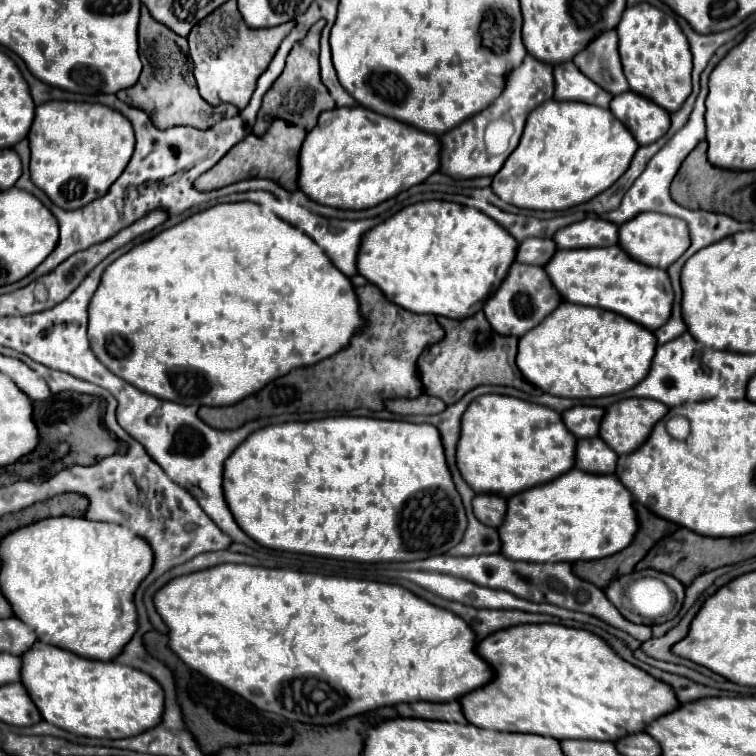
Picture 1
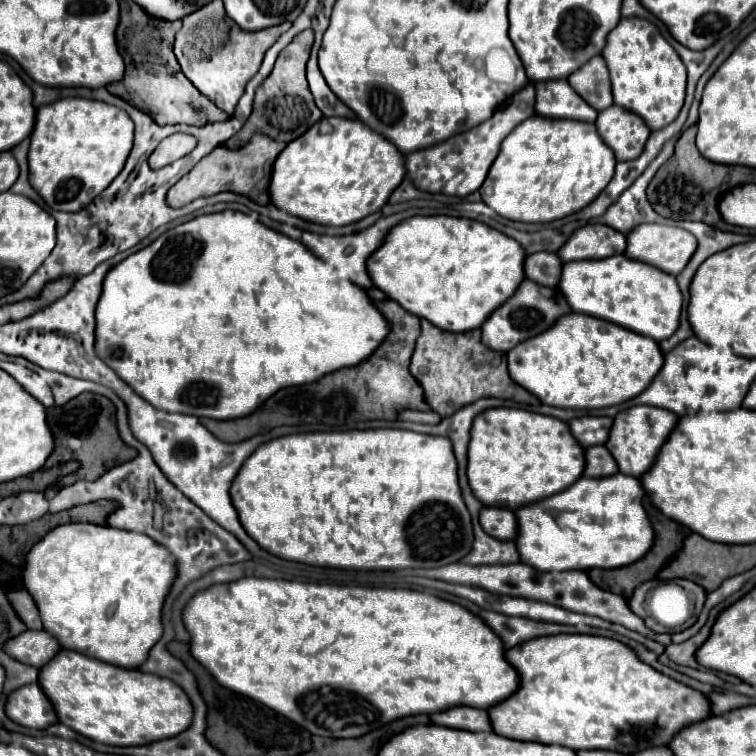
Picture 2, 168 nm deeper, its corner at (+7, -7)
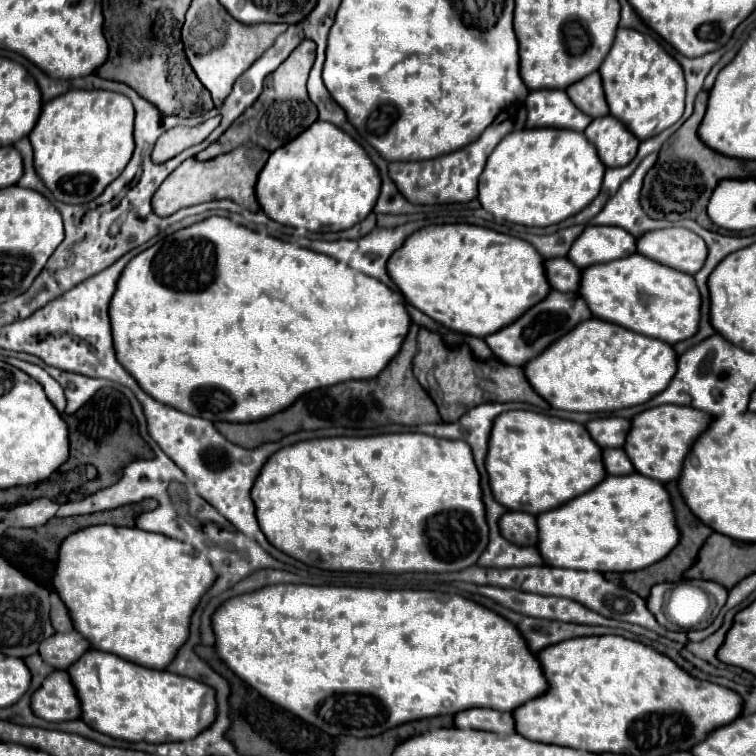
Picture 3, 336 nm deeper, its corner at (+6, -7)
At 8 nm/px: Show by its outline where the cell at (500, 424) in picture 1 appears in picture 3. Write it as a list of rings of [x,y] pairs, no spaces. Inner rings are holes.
[[[506,411],[496,419],[488,443],[486,469],[496,501],[510,511],[524,511],[532,515],[546,513],[578,497],[580,493],[588,493],[606,477],[606,469],[602,465],[602,447],[590,437],[584,425],[534,411]]]

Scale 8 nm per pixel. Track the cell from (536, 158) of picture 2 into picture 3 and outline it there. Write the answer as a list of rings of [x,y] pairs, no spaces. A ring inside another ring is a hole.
[[[522,129],[506,135],[490,153],[480,177],[478,201],[504,221],[526,227],[560,223],[582,211],[600,193],[606,167],[584,133],[568,129]]]

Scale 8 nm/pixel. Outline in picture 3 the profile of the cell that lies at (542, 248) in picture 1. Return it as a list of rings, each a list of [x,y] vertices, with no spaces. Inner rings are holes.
[[[558,257],[546,261],[546,275],[556,291],[578,291],[582,269],[578,269],[570,259]]]

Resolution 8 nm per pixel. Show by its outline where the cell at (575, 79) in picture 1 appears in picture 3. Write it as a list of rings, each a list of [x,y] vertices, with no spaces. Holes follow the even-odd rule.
[[[540,89],[530,91],[526,101],[526,127],[554,127],[554,129],[570,129],[584,131],[592,121],[586,117],[562,89]]]

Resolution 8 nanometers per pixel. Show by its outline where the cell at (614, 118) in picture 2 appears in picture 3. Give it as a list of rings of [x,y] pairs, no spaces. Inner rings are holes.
[[[612,115],[594,119],[586,127],[584,135],[590,143],[594,143],[598,157],[606,167],[628,165],[640,145],[640,141],[628,129],[624,129],[624,125],[618,123]]]

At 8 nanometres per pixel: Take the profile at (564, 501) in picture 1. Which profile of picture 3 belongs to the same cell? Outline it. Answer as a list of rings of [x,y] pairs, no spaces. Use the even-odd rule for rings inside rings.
[[[642,473],[630,475],[608,475],[600,485],[592,491],[564,503],[558,509],[546,511],[538,515],[538,549],[548,565],[566,567],[566,569],[580,569],[580,571],[638,571],[652,563],[664,559],[680,541],[680,531],[676,527],[676,515],[672,507],[670,493],[666,491],[664,483],[658,479],[650,479]]]

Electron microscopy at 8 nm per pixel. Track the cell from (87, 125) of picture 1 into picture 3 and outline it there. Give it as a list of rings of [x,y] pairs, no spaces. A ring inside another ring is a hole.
[[[70,89],[50,99],[30,133],[34,167],[58,201],[80,205],[96,199],[112,183],[134,151],[134,107],[116,91]]]

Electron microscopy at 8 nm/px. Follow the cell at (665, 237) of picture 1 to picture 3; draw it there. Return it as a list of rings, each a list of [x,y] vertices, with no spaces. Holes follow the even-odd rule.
[[[684,227],[648,231],[638,239],[638,253],[682,273],[698,273],[706,261],[706,243]]]

